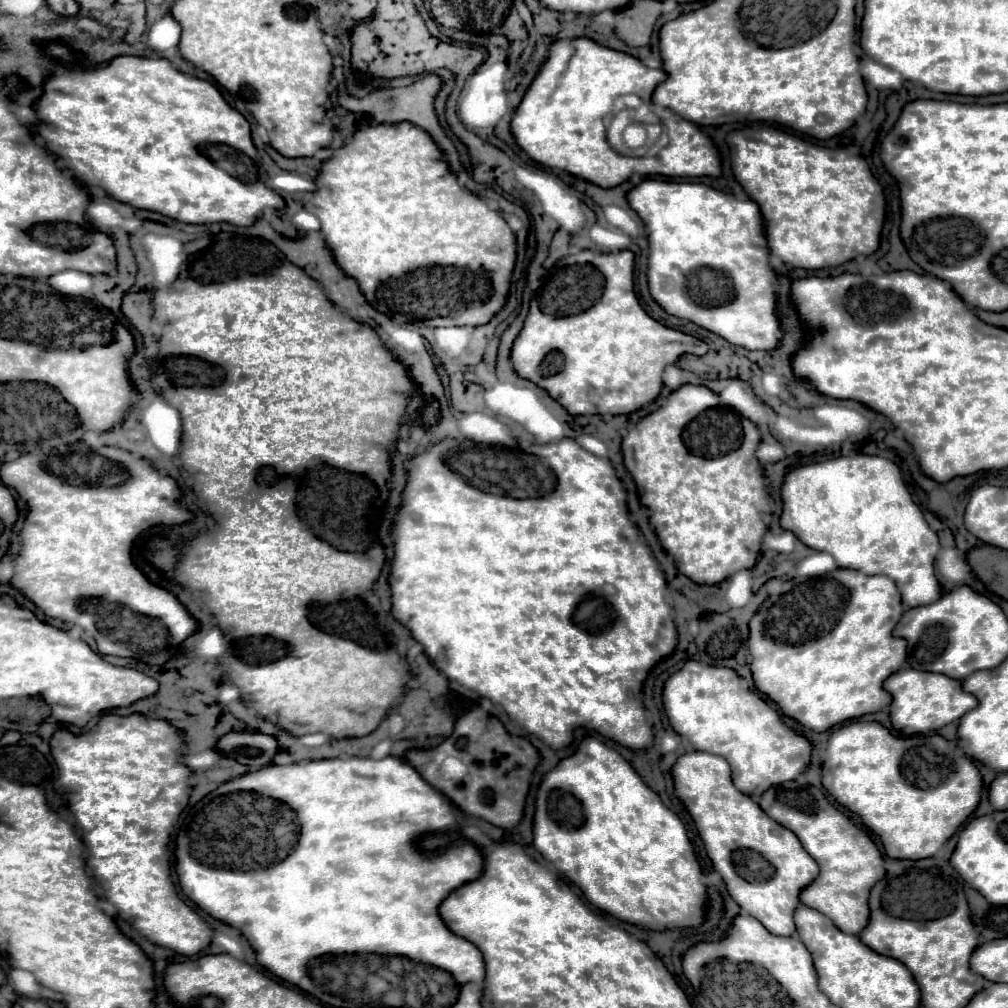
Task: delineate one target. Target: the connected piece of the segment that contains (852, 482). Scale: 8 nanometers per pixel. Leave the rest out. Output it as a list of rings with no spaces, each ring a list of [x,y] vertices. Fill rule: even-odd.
[[[850,454],[796,468],[786,474],[782,498],[782,528],[794,532],[810,548],[832,554],[840,568],[890,576],[900,586],[906,606],[924,606],[942,596],[934,574],[934,556],[940,550],[938,534],[914,504],[902,472],[892,460]]]

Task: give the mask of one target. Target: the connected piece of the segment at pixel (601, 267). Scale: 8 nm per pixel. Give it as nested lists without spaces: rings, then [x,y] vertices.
[[[582,250],[578,254],[570,254],[570,256],[562,258],[556,264],[556,268],[552,270],[552,274],[550,274],[548,282],[544,284],[542,292],[538,294],[538,298],[532,300],[526,324],[524,324],[522,332],[516,336],[516,342],[512,346],[512,364],[516,366],[516,374],[520,374],[520,378],[528,378],[534,384],[538,384],[540,388],[548,390],[548,394],[554,400],[558,400],[570,414],[632,414],[636,410],[640,410],[642,406],[654,402],[660,396],[662,386],[664,386],[662,374],[664,374],[666,366],[676,364],[684,354],[704,356],[706,352],[708,352],[708,346],[702,340],[698,340],[694,336],[688,336],[684,332],[672,330],[672,328],[656,322],[642,308],[642,304],[638,300],[638,294],[634,290],[634,252],[630,252],[630,250],[616,250],[616,252],[604,254],[604,252],[594,252],[594,250]]]

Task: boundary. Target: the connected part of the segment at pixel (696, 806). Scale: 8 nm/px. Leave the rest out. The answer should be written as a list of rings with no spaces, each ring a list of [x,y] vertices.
[[[688,752],[678,758],[676,766],[672,768],[676,794],[688,808],[700,838],[706,846],[706,852],[714,864],[714,868],[722,874],[730,896],[740,904],[740,908],[746,914],[752,914],[756,920],[760,920],[772,934],[776,936],[792,936],[796,934],[794,924],[794,912],[802,904],[800,894],[806,886],[810,886],[818,874],[820,868],[816,860],[802,848],[798,836],[784,828],[782,824],[774,822],[762,808],[756,804],[750,796],[742,794],[734,782],[732,782],[732,768],[722,756],[706,754],[706,752]]]

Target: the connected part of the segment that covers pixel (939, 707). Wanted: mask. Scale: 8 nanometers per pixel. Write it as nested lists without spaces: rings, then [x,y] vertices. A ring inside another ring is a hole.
[[[904,668],[888,682],[884,682],[884,688],[892,694],[892,706],[890,706],[890,718],[892,726],[900,730],[902,734],[926,734],[940,730],[942,726],[960,720],[968,710],[976,708],[976,696],[968,694],[962,690],[962,682],[948,678],[946,674],[936,674],[936,672],[922,672],[914,668]]]

